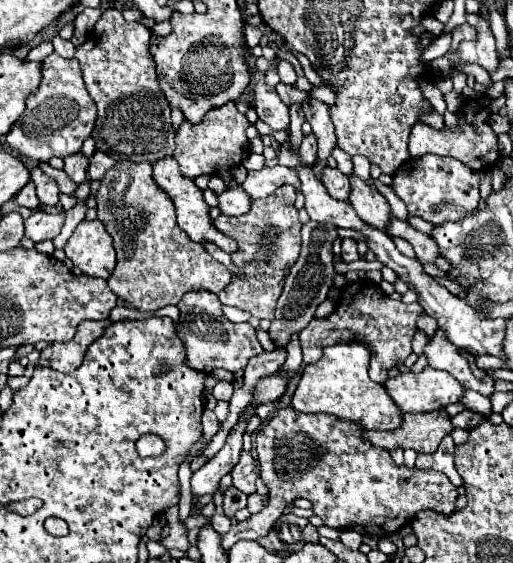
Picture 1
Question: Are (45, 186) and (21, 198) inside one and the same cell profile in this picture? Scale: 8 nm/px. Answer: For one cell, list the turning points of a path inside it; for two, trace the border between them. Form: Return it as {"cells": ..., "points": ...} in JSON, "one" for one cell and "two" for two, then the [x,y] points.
{"cells":"two","points":[[31,180],[34,182],[35,185],[36,195],[39,199],[39,206]]}

